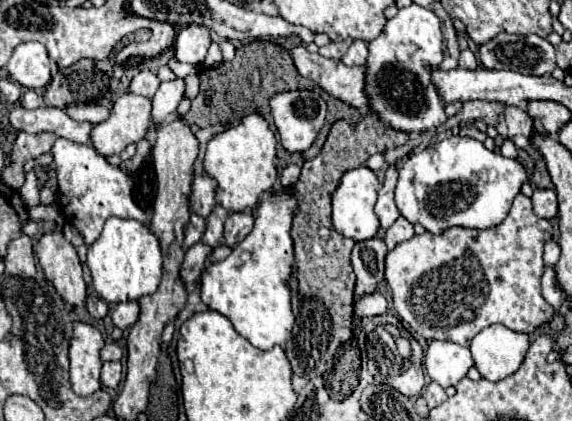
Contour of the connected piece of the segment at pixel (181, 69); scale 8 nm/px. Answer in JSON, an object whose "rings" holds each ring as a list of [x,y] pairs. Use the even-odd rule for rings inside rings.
{"rings":[[[171,56],[169,58],[169,62],[167,62],[167,66],[173,70],[173,74],[175,76],[179,76],[179,78],[185,78],[191,70],[193,70],[193,66],[189,66],[189,64],[181,64],[181,62],[177,62],[177,58],[175,56]]]}

